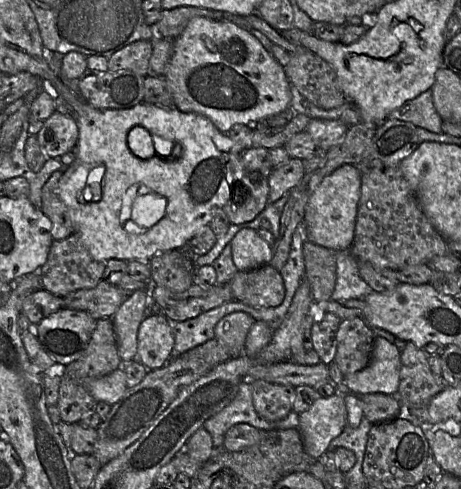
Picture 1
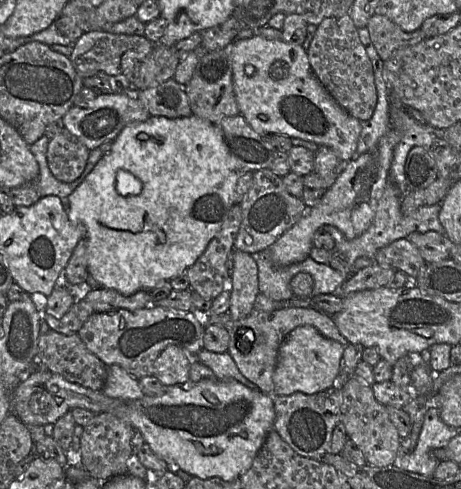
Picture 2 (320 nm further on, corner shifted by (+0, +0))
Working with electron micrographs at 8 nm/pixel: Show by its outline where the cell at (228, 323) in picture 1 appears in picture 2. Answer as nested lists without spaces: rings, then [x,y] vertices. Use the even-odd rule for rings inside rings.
[[[281,307],[273,311],[253,311],[227,327],[229,332],[228,351],[237,368],[258,390],[274,396],[273,374],[277,364],[279,348],[288,334],[299,326],[315,327],[324,336],[347,345],[349,342],[340,333],[333,316],[318,309]]]

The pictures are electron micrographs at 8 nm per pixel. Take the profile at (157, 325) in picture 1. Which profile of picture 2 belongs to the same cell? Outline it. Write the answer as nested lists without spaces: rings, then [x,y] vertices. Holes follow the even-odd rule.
[[[177,346],[166,347],[155,360],[154,375],[166,386],[190,382],[190,366],[194,357]]]

